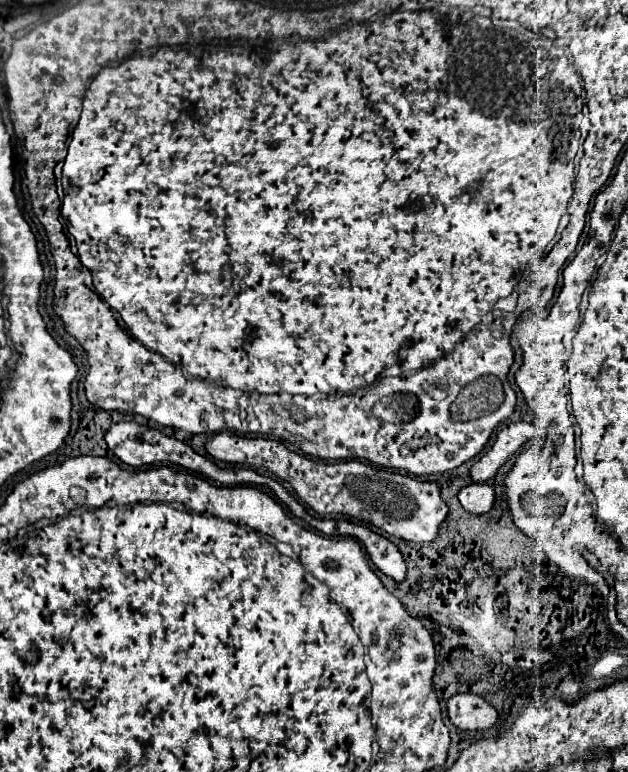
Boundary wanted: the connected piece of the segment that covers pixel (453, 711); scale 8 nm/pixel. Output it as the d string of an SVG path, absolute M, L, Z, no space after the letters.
M455 694L447 702L453 726L461 730L489 730L497 724L497 710L477 694Z

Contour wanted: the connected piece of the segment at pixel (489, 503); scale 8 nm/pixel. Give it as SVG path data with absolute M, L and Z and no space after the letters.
M469 484L459 492L459 502L471 514L485 514L493 508L495 490L489 484Z

